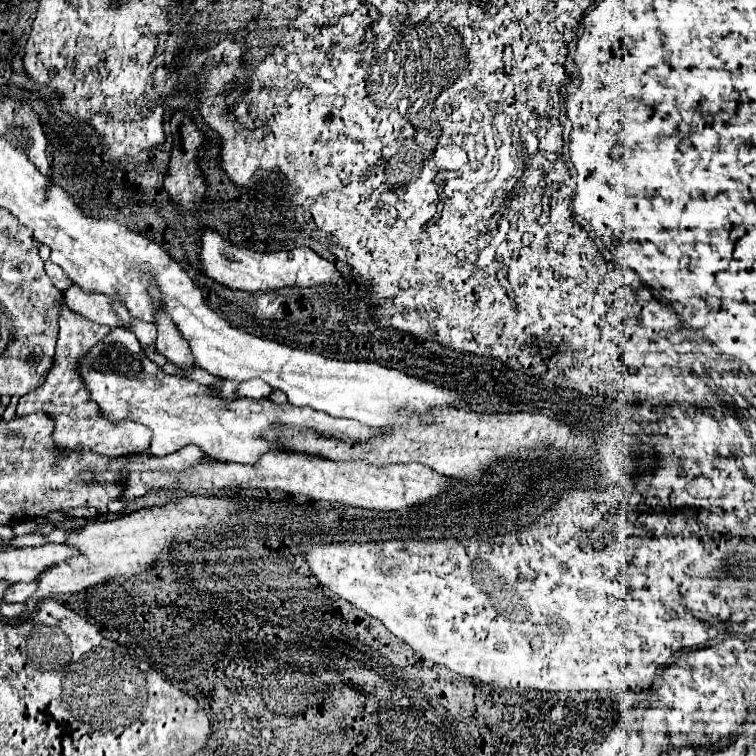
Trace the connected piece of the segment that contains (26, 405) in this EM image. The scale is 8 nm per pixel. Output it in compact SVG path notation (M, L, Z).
M63 306L61 318L59 318L59 340L57 340L53 368L49 370L45 382L39 388L35 388L31 394L27 394L19 400L17 416L45 412L55 424L55 430L53 430L55 444L63 450L93 452L93 454L101 454L107 458L145 454L151 444L151 430L133 420L121 420L121 422L107 420L101 414L97 402L93 402L89 398L89 392L87 392L85 382L79 372L81 356L85 356L93 346L103 342L109 332L111 332L109 326L85 320L85 318L73 314L67 306Z

